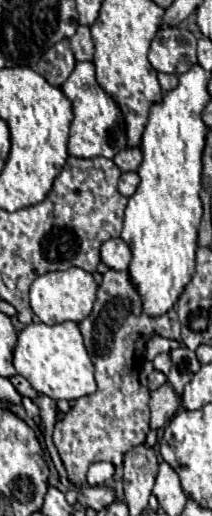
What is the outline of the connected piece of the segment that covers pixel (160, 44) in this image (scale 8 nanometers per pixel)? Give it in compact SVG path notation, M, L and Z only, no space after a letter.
M178 26L160 28L152 40L148 60L158 72L176 74L176 76L188 72L196 64L194 34Z

